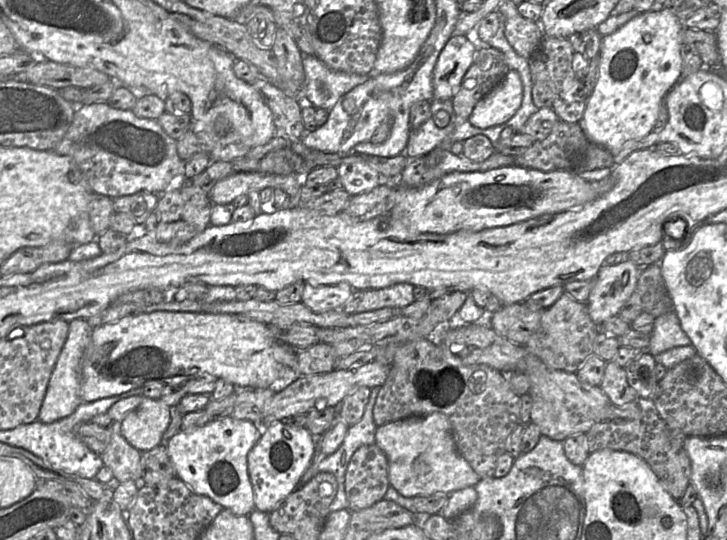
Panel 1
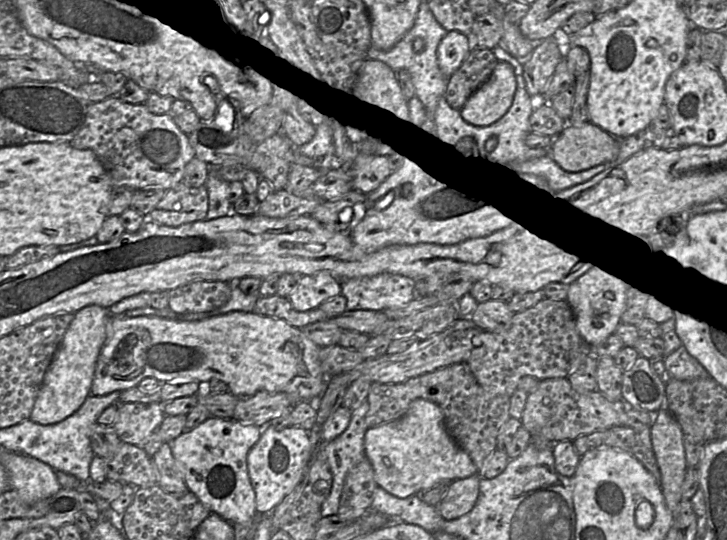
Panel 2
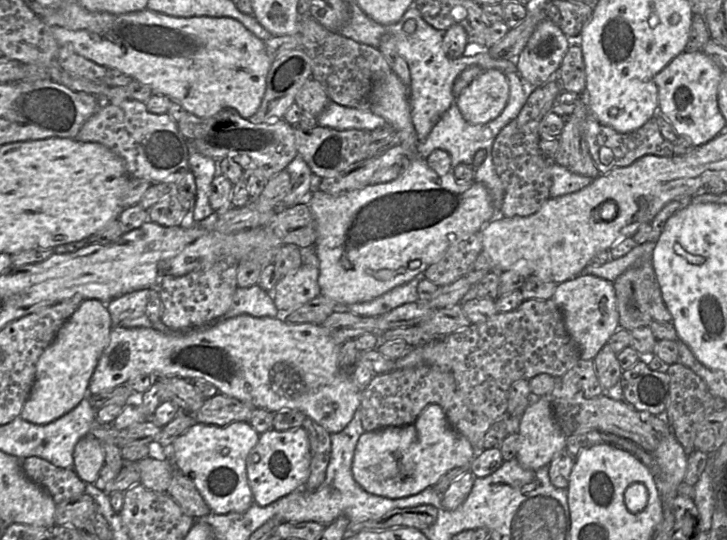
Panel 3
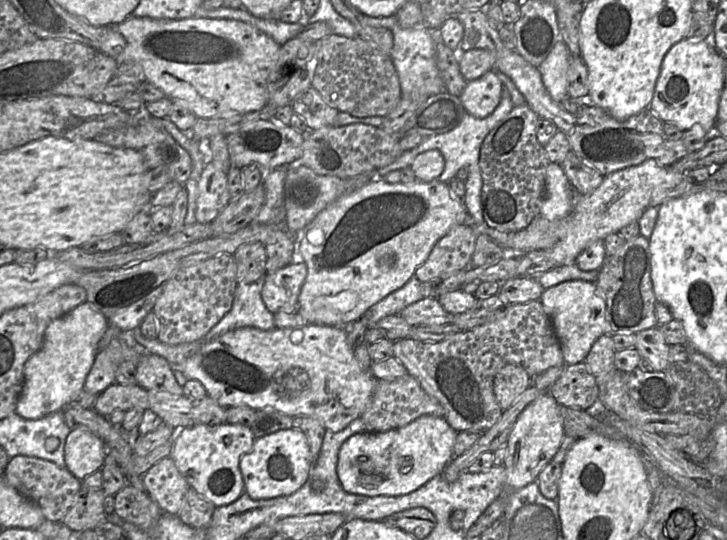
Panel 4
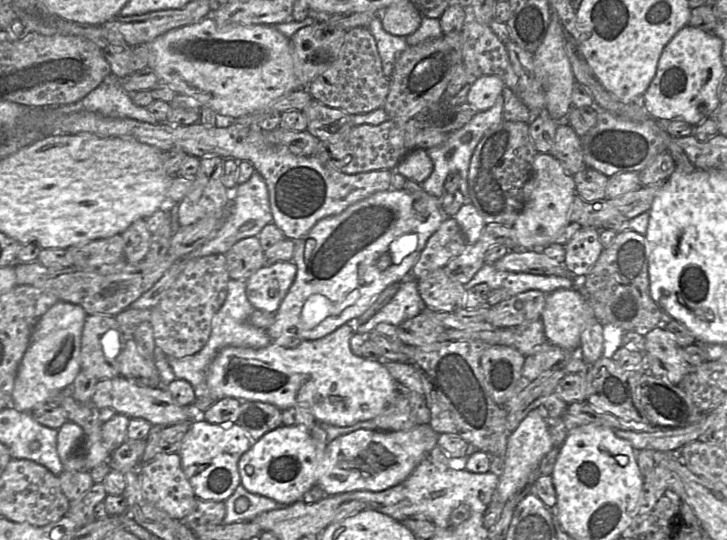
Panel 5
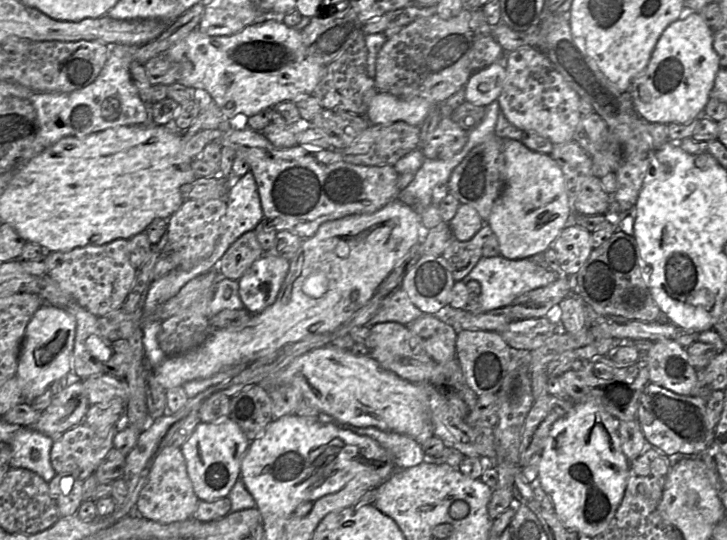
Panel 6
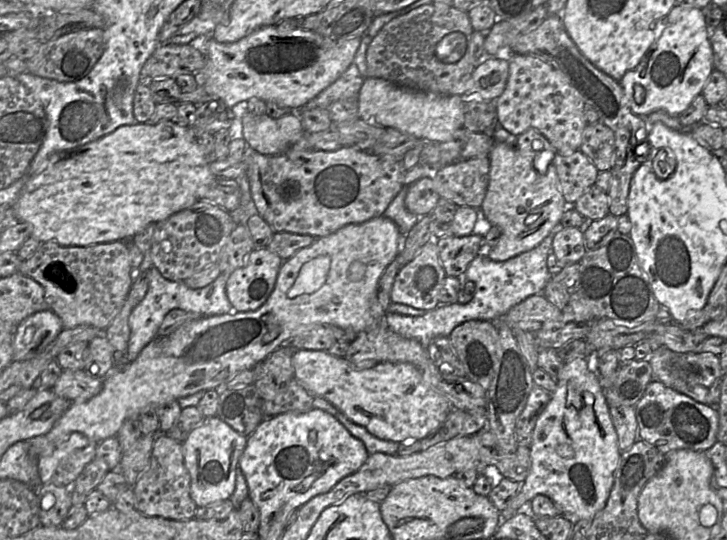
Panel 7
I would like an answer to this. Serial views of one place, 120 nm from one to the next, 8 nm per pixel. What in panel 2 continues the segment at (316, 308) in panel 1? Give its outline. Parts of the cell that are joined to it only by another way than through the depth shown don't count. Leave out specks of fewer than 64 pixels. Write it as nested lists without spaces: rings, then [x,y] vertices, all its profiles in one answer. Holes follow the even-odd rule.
[[[319,271],[301,276],[287,299],[296,311],[305,312],[337,295],[341,295],[341,281],[327,271]]]

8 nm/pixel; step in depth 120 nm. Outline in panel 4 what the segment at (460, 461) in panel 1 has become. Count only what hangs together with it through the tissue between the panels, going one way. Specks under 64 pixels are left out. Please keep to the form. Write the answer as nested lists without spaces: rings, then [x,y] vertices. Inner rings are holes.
[[[423,415],[409,424],[385,432],[361,432],[341,446],[337,475],[343,489],[365,496],[409,494],[441,475],[454,458],[457,433],[444,417]]]

